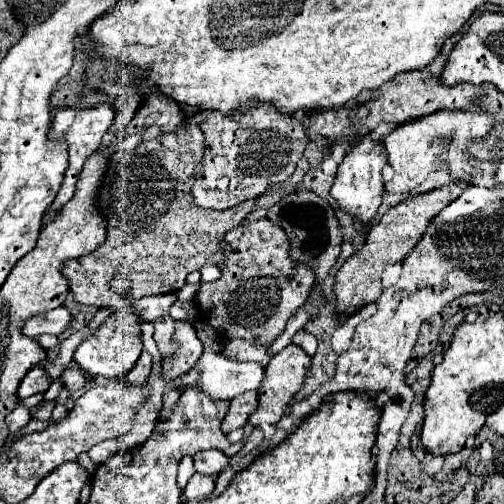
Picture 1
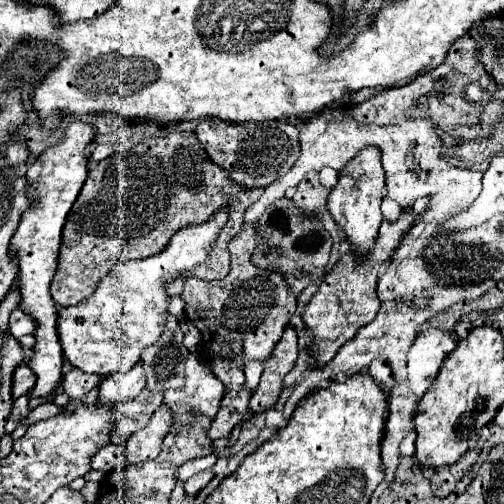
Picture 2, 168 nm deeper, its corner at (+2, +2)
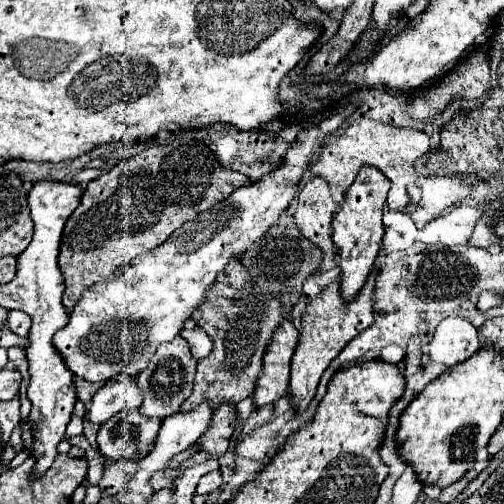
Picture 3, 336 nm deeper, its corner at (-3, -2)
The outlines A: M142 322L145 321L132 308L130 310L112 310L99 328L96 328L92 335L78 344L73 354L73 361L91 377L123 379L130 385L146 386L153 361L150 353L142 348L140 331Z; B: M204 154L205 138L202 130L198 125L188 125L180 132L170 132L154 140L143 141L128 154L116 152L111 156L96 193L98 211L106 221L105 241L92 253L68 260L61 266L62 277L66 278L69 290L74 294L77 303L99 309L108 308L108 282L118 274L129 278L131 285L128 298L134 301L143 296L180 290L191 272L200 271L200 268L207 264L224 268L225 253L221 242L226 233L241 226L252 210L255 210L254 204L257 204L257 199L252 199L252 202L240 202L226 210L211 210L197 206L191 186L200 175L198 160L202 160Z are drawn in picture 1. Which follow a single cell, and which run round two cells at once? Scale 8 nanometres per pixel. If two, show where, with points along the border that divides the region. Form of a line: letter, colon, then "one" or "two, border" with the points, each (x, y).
A: two, border (143, 350), (134, 364), (123, 378)
B: one

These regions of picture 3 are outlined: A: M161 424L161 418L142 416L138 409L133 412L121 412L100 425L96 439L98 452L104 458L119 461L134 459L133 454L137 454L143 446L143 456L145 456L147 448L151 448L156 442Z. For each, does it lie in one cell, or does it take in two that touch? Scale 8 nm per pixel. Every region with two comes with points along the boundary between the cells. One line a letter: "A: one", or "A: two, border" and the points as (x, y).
A: one

